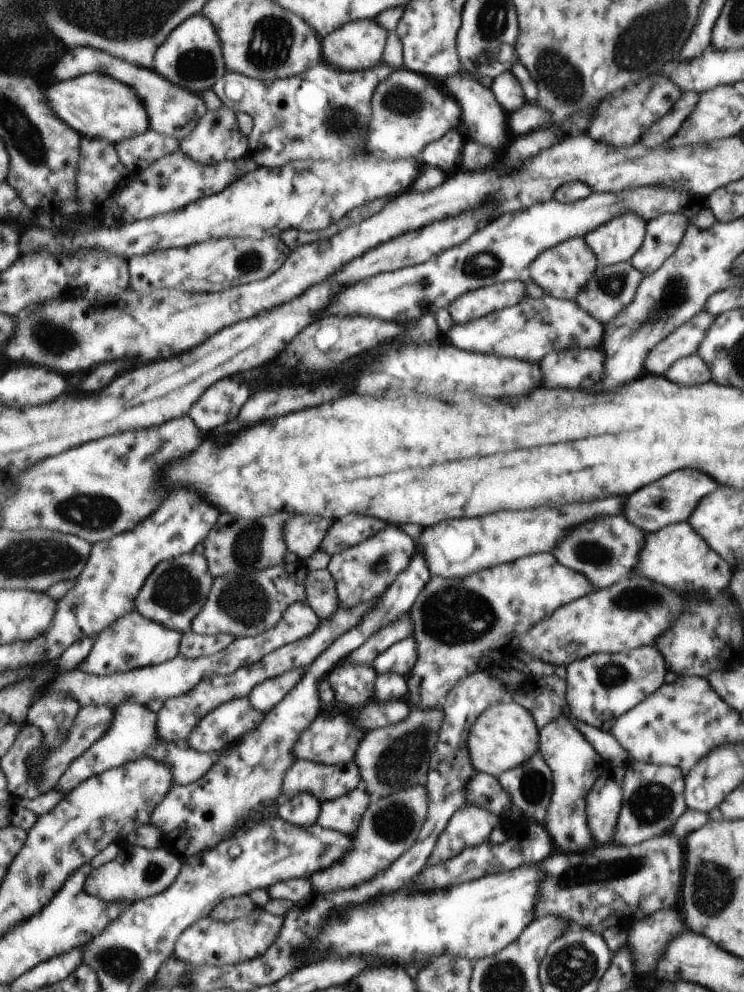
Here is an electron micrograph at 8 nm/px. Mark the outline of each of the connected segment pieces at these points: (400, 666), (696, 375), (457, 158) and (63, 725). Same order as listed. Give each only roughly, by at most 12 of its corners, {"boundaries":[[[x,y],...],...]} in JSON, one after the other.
{"boundaries":[[[409,636],[386,648],[371,666],[379,674],[405,677],[417,658]],[[693,353],[664,372],[675,384],[707,382],[710,368]],[[450,130],[423,147],[425,165],[447,175],[460,170],[463,141]],[[47,693],[32,703],[28,722],[54,751],[67,740],[80,702]]]}

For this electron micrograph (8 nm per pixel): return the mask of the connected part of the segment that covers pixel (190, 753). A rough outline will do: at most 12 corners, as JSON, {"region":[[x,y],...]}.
{"region":[[114,706],[111,728],[70,764],[64,798],[91,777],[149,757],[174,784],[205,776],[217,753],[188,740],[162,741],[158,714]]}

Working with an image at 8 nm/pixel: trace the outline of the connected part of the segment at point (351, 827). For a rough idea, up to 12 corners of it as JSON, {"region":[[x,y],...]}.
{"region":[[358,786],[323,801],[318,823],[352,836],[372,796]]}

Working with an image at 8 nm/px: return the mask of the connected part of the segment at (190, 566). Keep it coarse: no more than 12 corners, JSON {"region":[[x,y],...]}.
{"region":[[209,560],[160,562],[137,611],[186,633],[209,599]]}

